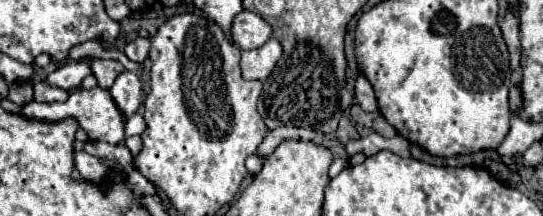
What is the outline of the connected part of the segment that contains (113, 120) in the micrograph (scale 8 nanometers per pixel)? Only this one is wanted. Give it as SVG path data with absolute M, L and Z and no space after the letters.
M93 87L93 89L75 89L69 93L69 99L65 103L37 103L37 101L31 101L23 107L23 115L27 119L35 119L35 121L47 121L47 123L59 123L59 121L65 121L65 119L75 119L79 123L79 127L87 133L87 137L91 141L105 141L105 143L111 143L111 145L119 145L125 141L125 113L119 111L119 107L115 105L111 93L107 89L99 89L99 87Z

